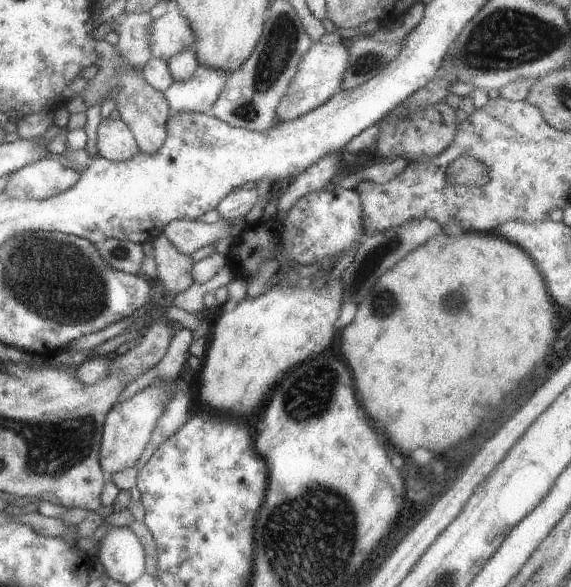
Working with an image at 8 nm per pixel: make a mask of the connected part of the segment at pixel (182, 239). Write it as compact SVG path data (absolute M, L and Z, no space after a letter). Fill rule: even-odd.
M244 216L231 220L219 219L213 224L204 224L195 220L174 220L167 223L160 234L180 255L190 257L197 249L215 242L222 236L229 236L231 221L243 219Z

